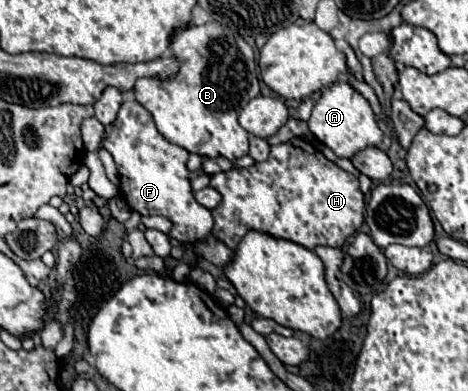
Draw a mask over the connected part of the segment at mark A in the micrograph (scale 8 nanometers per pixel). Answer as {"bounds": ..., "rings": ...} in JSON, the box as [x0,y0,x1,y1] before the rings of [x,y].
{"bounds":[308,81,384,159],"rings":[[[338,81],[322,91],[322,97],[314,105],[308,119],[308,127],[318,137],[318,141],[330,147],[340,159],[352,159],[354,153],[360,153],[366,147],[378,147],[384,137],[370,103],[346,81]]]}

